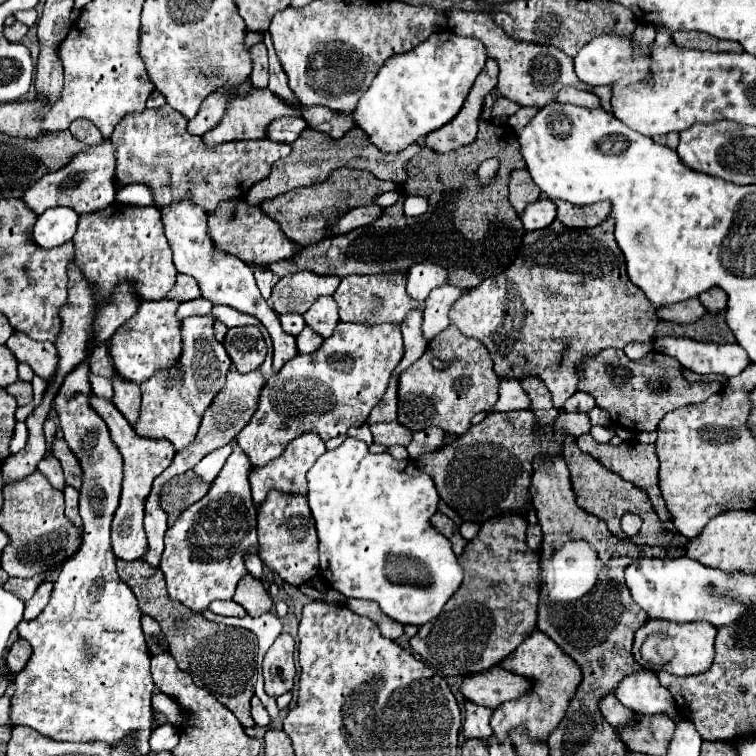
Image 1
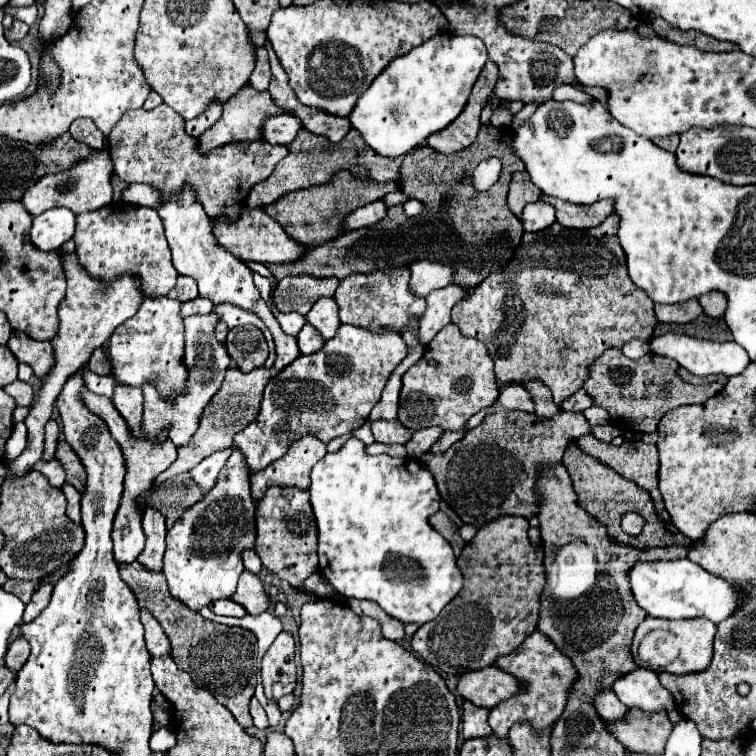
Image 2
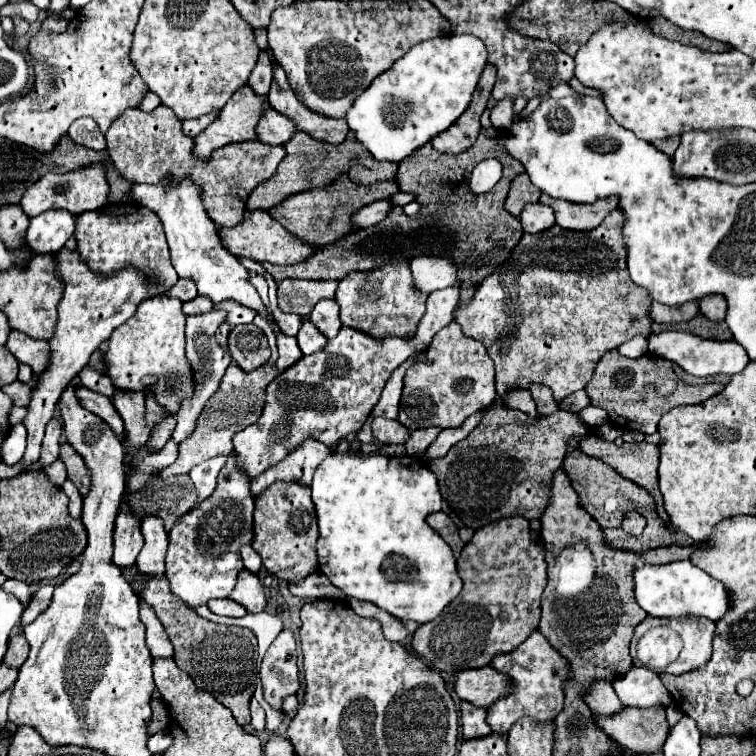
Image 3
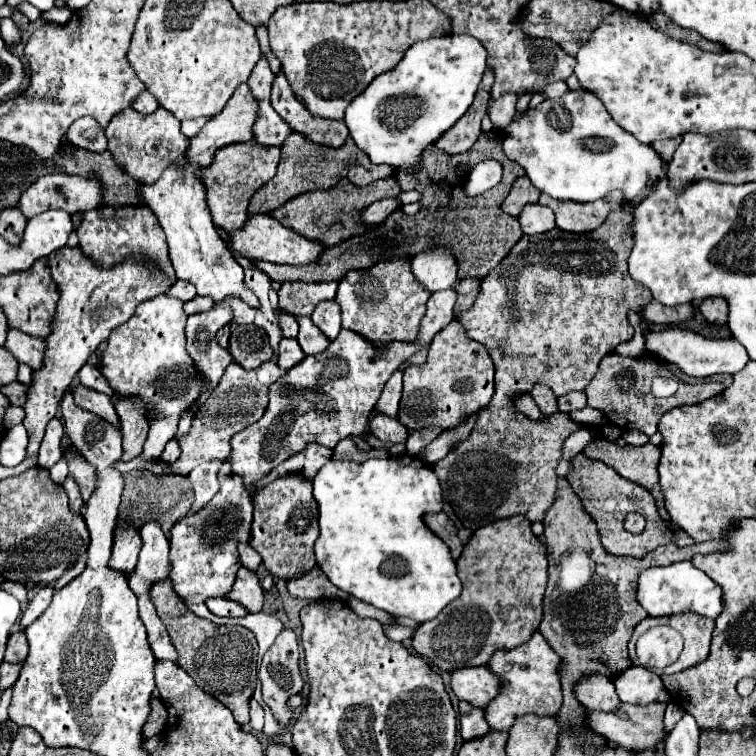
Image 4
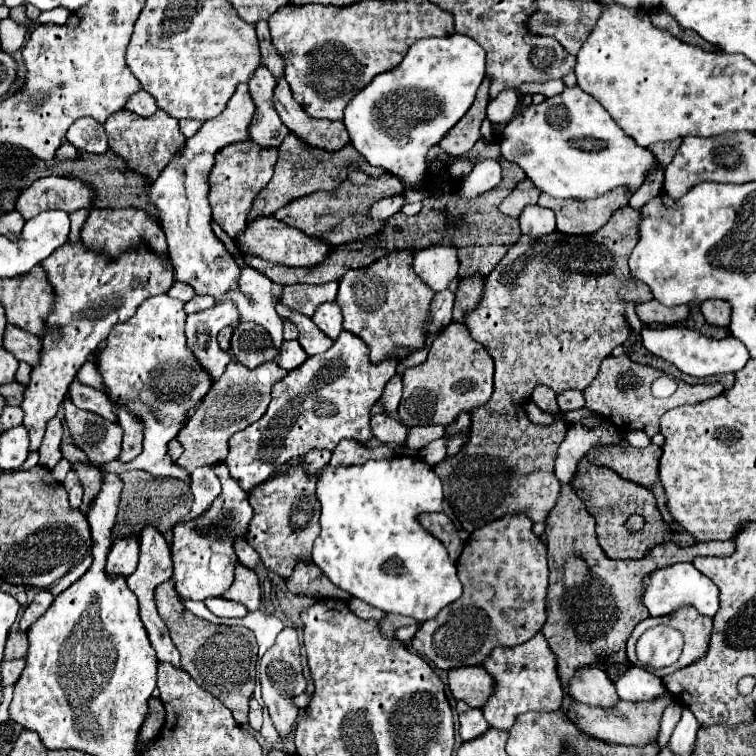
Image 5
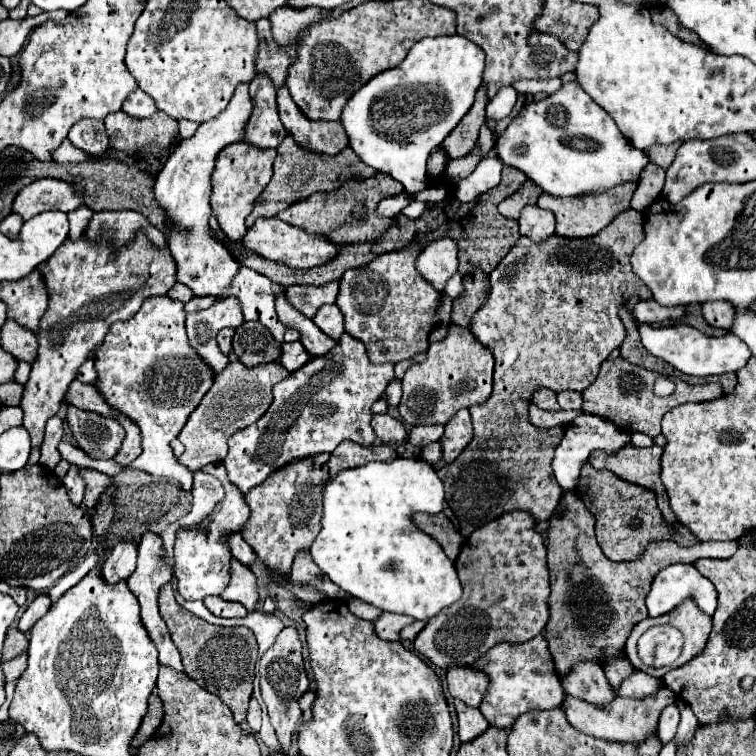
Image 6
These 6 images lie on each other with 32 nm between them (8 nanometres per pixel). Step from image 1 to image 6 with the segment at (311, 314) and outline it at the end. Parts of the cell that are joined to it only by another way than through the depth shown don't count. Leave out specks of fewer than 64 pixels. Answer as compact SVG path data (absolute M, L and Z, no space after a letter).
M326 304L324 308L320 308L320 312L314 316L314 324L334 340L340 340L340 336L344 334L342 312L338 310L336 304L330 304L330 306Z

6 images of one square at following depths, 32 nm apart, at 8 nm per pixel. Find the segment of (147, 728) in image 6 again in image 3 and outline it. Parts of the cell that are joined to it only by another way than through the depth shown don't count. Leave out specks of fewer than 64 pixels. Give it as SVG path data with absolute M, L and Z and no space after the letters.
M156 698L152 700L152 720L148 724L148 736L164 730L168 724L168 708L164 708L164 704Z

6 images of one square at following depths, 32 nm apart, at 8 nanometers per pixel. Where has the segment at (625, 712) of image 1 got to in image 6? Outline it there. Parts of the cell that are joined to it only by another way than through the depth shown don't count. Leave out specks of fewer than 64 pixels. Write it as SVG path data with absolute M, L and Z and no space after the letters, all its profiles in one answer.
M596 662L574 664L568 674L560 678L560 684L566 694L580 696L592 704L610 704L616 698L600 664Z

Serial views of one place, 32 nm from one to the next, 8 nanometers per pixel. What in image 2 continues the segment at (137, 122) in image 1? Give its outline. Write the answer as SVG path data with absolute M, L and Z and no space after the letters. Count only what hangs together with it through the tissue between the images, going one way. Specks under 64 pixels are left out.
M166 104L154 110L128 110L114 124L108 134L108 148L114 160L114 172L124 182L146 182L154 188L160 186L164 198L178 192L184 184L196 190L200 204L212 220L226 220L228 224L240 218L240 204L248 198L248 192L262 180L266 180L276 164L286 156L286 146L254 142L232 142L214 148L210 154L198 150L198 140L184 132L184 120L172 112Z

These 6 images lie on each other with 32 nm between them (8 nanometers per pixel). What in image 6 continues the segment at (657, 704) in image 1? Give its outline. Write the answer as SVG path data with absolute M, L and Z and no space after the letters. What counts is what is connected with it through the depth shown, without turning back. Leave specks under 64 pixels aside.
M636 674L630 676L622 686L620 686L620 696L632 696L632 698L640 698L640 696L650 696L652 692L656 692L658 680L646 674Z

